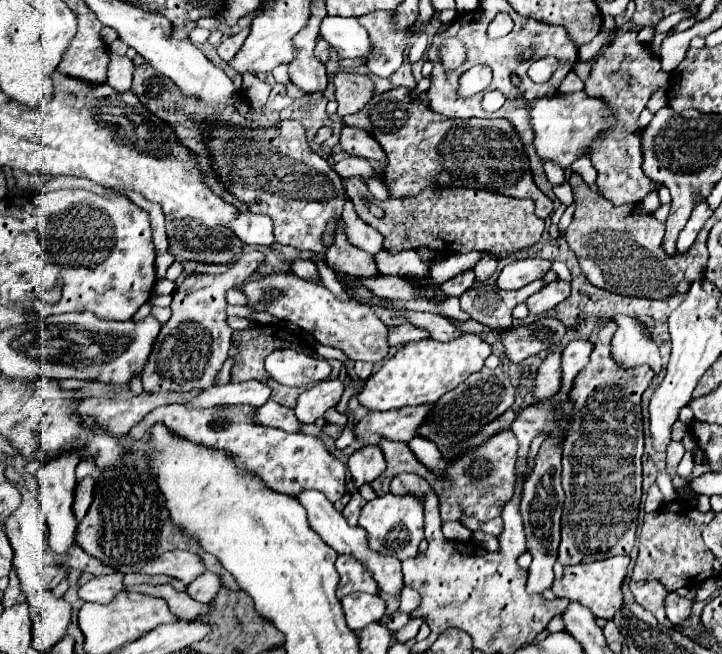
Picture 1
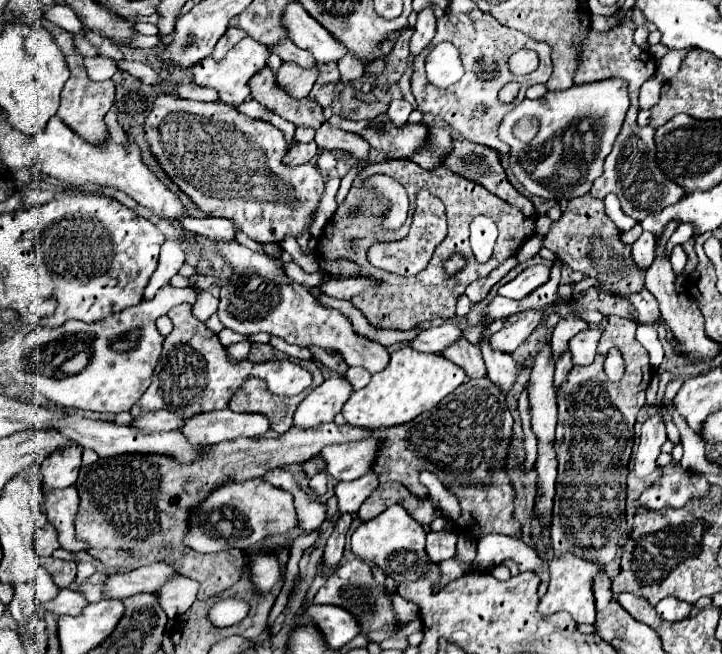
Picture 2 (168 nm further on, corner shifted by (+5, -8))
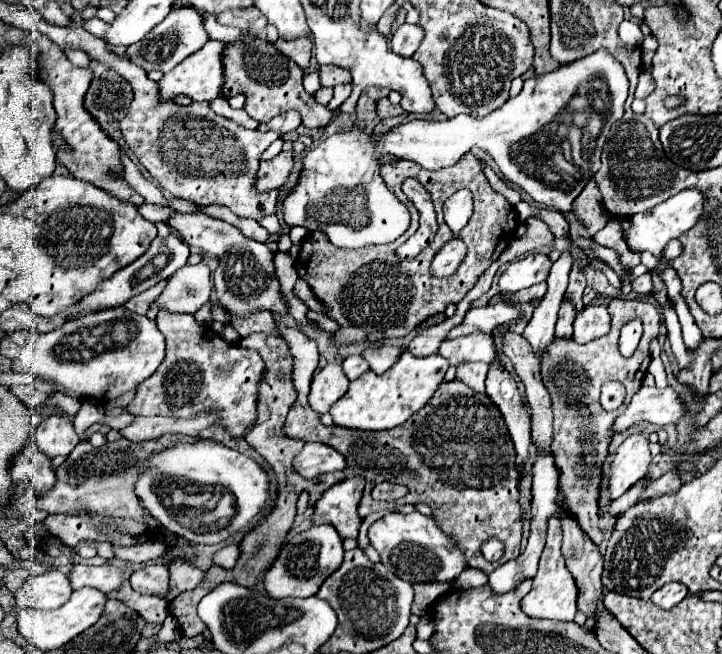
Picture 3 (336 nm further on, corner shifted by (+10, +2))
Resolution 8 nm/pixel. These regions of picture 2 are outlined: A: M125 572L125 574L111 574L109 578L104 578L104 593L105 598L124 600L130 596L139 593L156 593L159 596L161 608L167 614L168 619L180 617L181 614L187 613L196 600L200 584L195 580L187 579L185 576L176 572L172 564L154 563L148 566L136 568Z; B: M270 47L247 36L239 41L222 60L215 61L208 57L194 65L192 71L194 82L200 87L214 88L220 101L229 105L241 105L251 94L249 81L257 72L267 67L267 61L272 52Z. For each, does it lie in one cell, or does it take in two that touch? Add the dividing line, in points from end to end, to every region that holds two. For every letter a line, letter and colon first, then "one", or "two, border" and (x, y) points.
A: two, border (180, 575), (176, 575), (168, 580), (155, 592)
B: one

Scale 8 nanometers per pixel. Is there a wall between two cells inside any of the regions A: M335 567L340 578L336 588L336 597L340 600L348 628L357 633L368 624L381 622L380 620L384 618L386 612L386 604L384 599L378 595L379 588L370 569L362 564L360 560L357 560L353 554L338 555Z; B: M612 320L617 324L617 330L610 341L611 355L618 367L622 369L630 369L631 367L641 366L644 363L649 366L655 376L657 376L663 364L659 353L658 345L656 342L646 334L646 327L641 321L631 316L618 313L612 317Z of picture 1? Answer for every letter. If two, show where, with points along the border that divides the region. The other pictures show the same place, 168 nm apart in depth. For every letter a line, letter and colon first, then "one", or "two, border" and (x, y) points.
A: two, border (377, 595), (356, 591), (343, 595), (339, 599)
B: one

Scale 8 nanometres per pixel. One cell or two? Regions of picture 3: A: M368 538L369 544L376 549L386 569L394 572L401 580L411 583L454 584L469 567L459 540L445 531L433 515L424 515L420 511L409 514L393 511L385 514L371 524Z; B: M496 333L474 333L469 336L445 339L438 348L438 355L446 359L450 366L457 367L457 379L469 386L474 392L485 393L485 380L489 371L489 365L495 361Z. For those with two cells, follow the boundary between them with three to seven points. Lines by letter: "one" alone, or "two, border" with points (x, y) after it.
A: one
B: two, border (488, 365), (484, 361), (464, 361), (457, 367)

